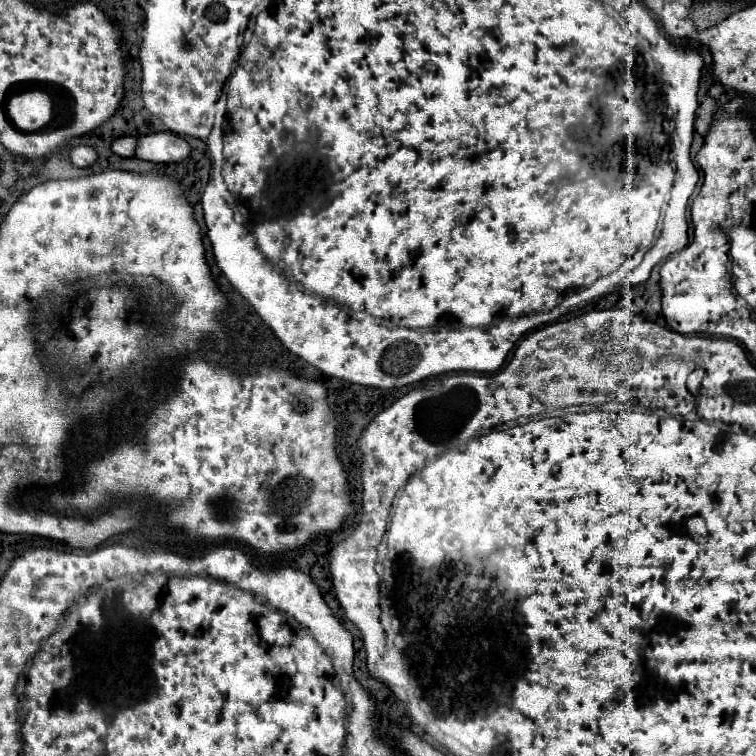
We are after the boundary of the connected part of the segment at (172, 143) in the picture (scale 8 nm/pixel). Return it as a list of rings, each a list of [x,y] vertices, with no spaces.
[[[157,132],[149,136],[139,136],[137,158],[155,164],[183,162],[189,156],[189,144],[173,132]]]

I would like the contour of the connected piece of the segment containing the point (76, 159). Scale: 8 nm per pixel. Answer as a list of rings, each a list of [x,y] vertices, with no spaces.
[[[75,146],[71,150],[71,162],[79,168],[91,166],[91,164],[95,164],[95,160],[97,160],[97,152],[91,146]]]

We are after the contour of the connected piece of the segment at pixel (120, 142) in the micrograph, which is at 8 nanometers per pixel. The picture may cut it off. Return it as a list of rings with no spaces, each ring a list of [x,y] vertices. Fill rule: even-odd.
[[[125,136],[125,138],[117,138],[111,146],[111,150],[123,158],[131,158],[135,156],[135,148],[137,148],[137,138],[133,136]]]

